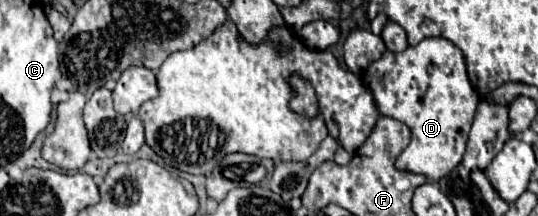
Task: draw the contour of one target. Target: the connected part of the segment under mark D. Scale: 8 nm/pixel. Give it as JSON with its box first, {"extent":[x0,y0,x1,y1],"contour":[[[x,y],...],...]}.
{"extent":[361,37,479,181],"contour":[[[429,37],[401,53],[385,51],[361,79],[371,89],[379,113],[411,129],[411,143],[395,163],[399,171],[421,173],[431,181],[439,181],[461,163],[479,95],[467,77],[465,57],[459,47],[443,37]]]}

